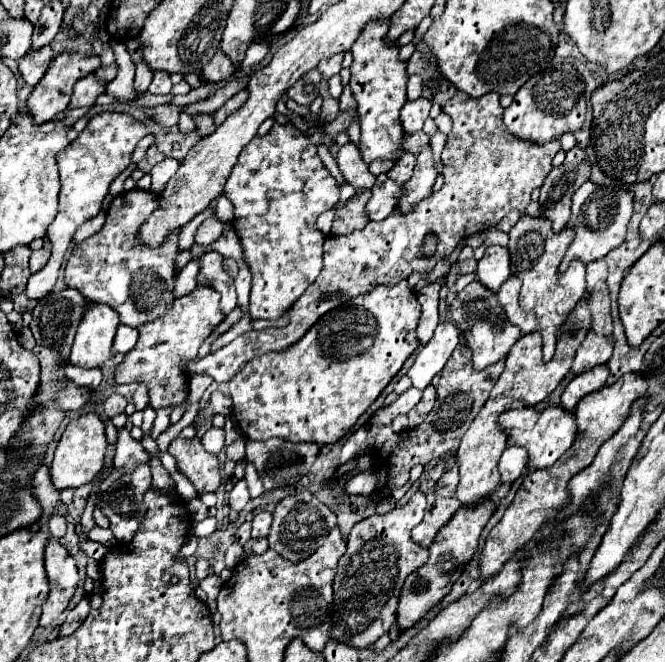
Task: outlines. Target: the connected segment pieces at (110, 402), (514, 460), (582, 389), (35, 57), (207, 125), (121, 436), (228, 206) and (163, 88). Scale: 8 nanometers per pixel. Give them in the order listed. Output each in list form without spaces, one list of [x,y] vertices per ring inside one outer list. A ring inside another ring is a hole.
[[[112,395],[112,397],[108,397],[106,399],[106,403],[104,403],[104,413],[108,415],[108,417],[114,417],[114,415],[120,415],[120,413],[124,413],[124,409],[126,409],[126,399],[122,397],[122,395]]]
[[[508,447],[500,457],[502,483],[514,483],[528,469],[528,451],[522,447]]]
[[[598,365],[598,367],[590,369],[590,371],[586,371],[586,373],[576,375],[576,377],[568,383],[568,387],[566,387],[564,395],[562,395],[562,407],[568,409],[568,411],[574,411],[576,403],[578,403],[584,395],[594,393],[594,391],[598,391],[598,389],[602,389],[602,387],[606,385],[608,375],[610,375],[610,371],[608,371],[606,365]]]
[[[46,45],[44,49],[40,49],[40,53],[28,53],[26,57],[20,59],[20,73],[24,81],[30,87],[34,87],[44,77],[50,63],[52,63],[52,47]]]
[[[200,115],[200,117],[196,117],[196,127],[198,127],[198,133],[200,133],[200,137],[206,137],[206,135],[210,135],[210,133],[214,133],[216,131],[216,125],[214,125],[214,117],[212,115]]]
[[[124,427],[118,433],[118,445],[116,445],[116,457],[114,457],[114,467],[124,473],[128,473],[128,469],[136,469],[136,465],[148,461],[148,453],[144,451],[140,441],[134,441],[130,437],[130,431]]]
[[[220,195],[218,197],[218,205],[216,205],[216,217],[218,217],[218,221],[230,223],[232,221],[232,213],[234,213],[234,205],[224,195]]]
[[[154,71],[154,79],[152,79],[148,91],[154,93],[154,95],[168,95],[170,89],[172,89],[170,75],[168,73],[162,73],[162,71]]]

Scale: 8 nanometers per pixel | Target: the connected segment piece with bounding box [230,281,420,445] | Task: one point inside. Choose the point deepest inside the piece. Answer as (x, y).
(316, 391)

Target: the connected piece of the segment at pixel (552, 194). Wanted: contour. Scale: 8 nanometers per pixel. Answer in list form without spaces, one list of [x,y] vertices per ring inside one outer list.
[[[572,147],[566,153],[566,159],[560,167],[554,167],[542,189],[540,189],[540,205],[542,217],[552,221],[556,231],[564,229],[570,219],[570,205],[574,191],[590,179],[590,159],[580,147]]]

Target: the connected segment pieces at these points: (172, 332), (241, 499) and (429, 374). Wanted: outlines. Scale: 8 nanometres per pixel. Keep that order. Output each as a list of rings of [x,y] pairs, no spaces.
[[[196,287],[192,293],[174,301],[172,309],[154,321],[148,321],[138,327],[140,339],[124,361],[116,367],[114,379],[122,383],[146,383],[150,395],[150,407],[154,411],[164,407],[176,407],[188,397],[188,375],[184,365],[198,355],[204,339],[226,319],[220,309],[220,293],[214,289]]]
[[[240,479],[236,481],[234,489],[230,491],[230,509],[236,509],[236,511],[242,511],[244,505],[250,501],[250,495],[248,495],[248,487],[246,487],[246,481]]]
[[[444,321],[436,327],[434,337],[428,345],[420,349],[412,369],[408,371],[408,377],[412,379],[416,389],[424,389],[432,381],[432,377],[444,369],[452,351],[458,345],[458,337],[460,331],[452,321]]]

